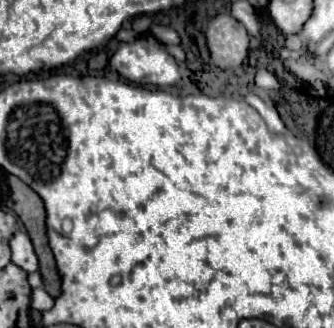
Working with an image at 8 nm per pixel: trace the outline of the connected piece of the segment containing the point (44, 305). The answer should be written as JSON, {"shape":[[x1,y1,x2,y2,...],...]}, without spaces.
{"shape":[[33,289,33,295,31,295,31,307,37,309,37,311,49,311,51,307,55,305,55,299,43,289]]}

